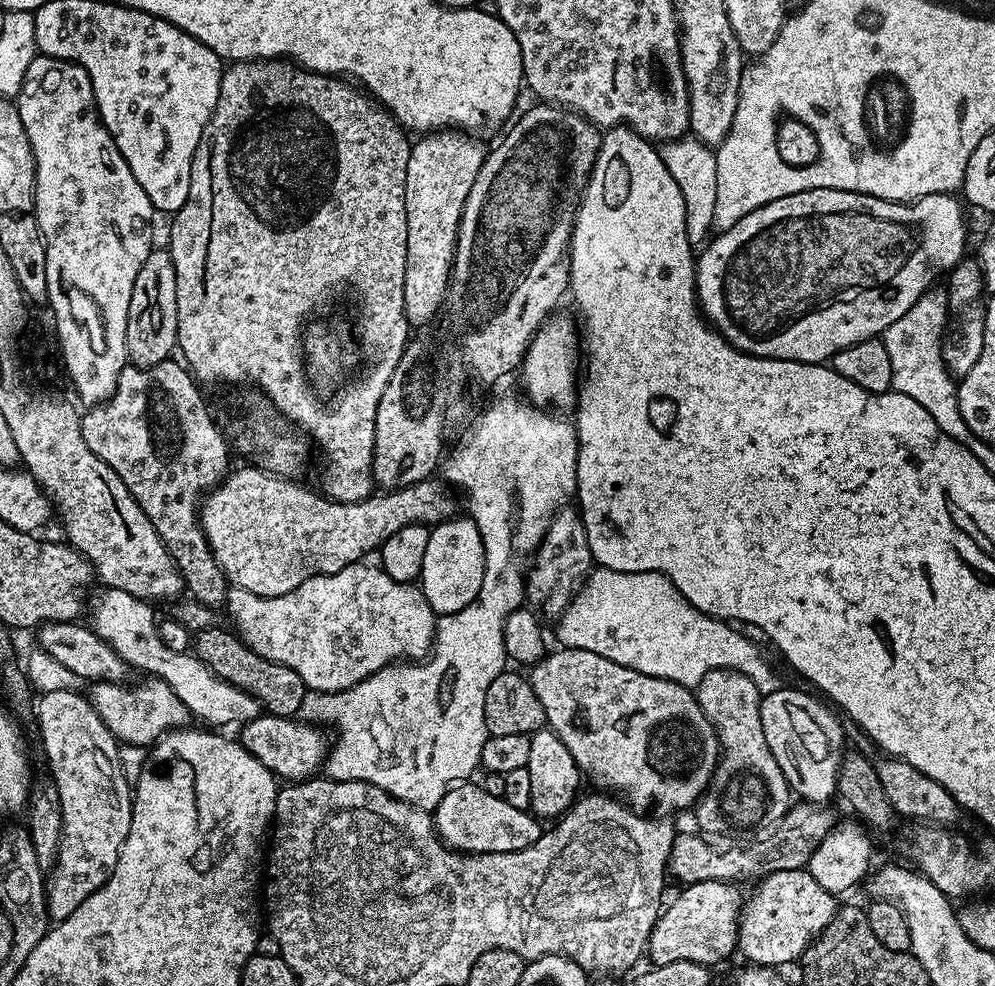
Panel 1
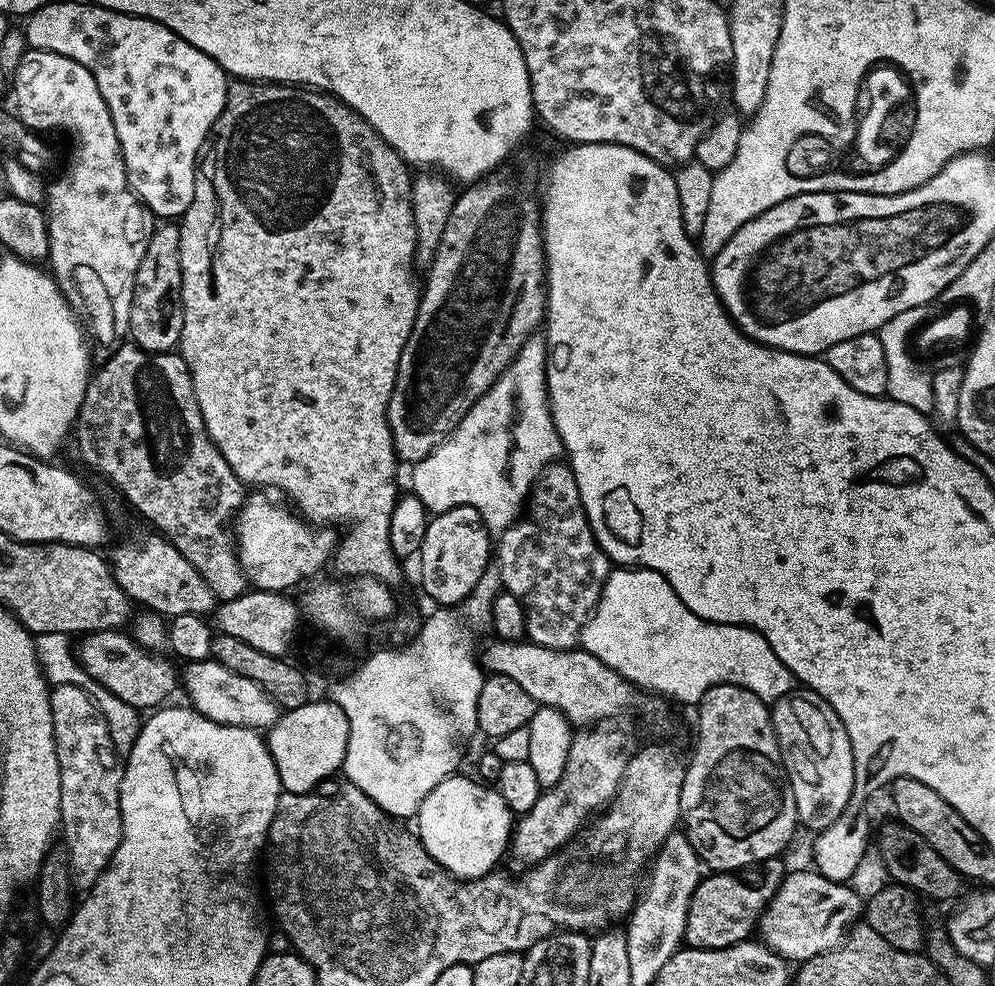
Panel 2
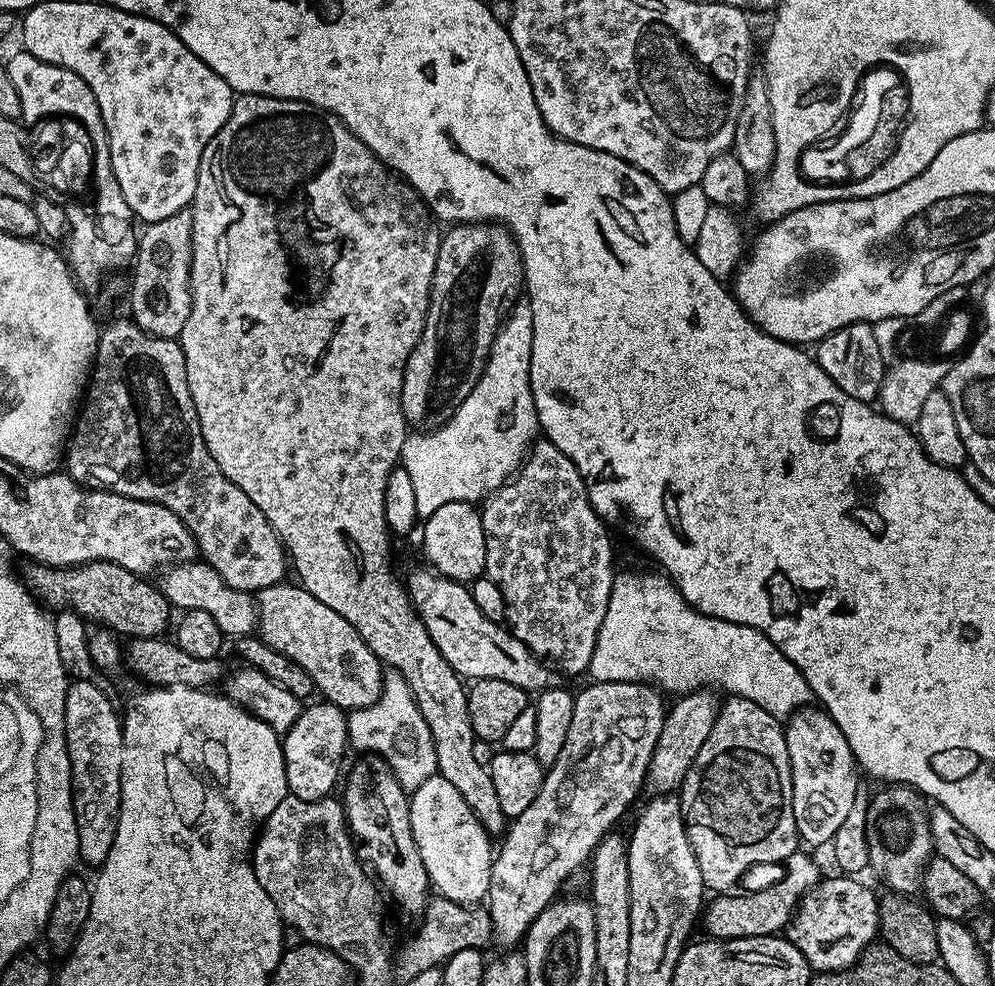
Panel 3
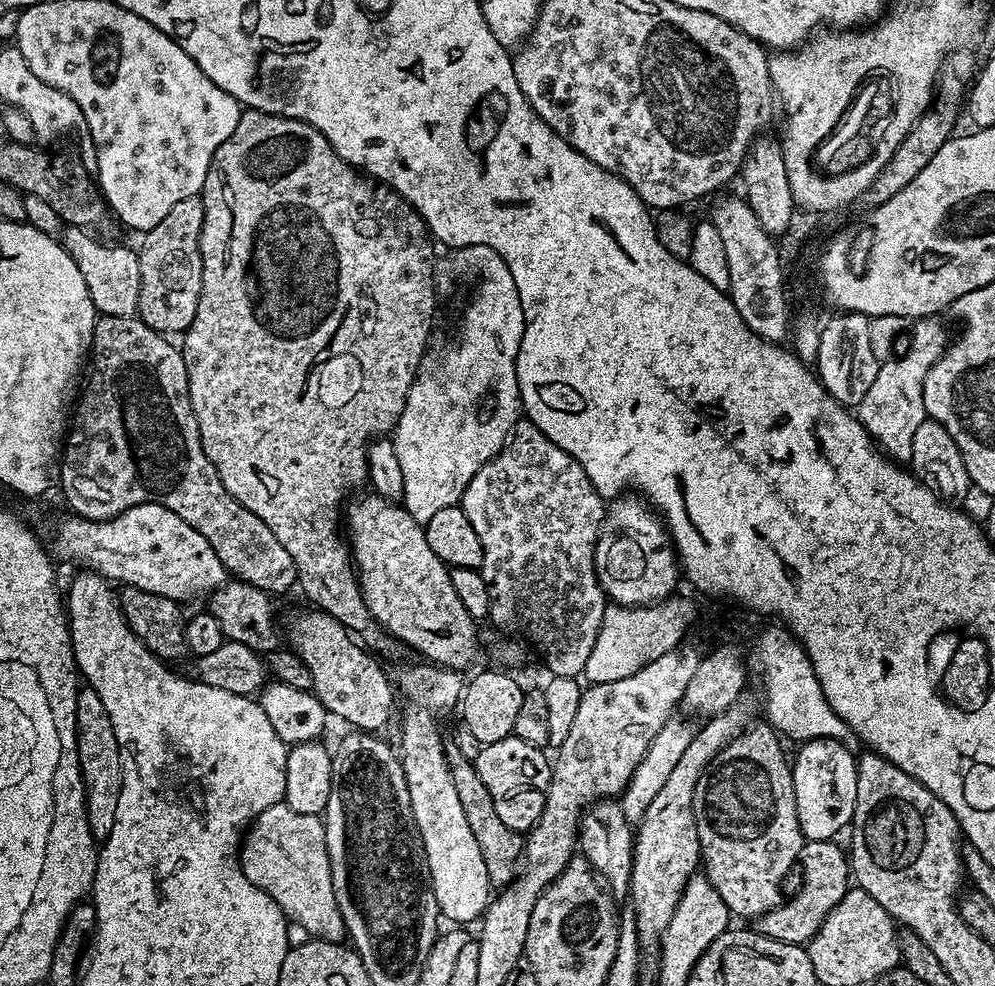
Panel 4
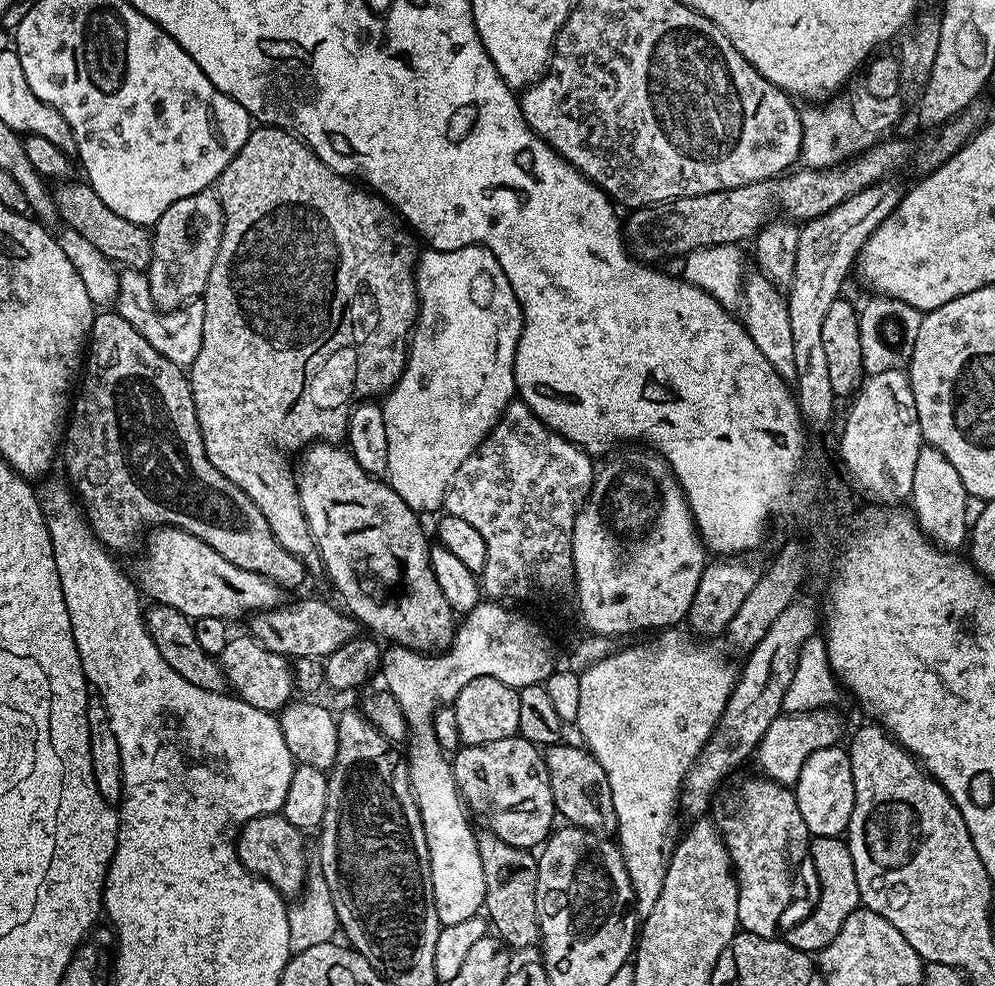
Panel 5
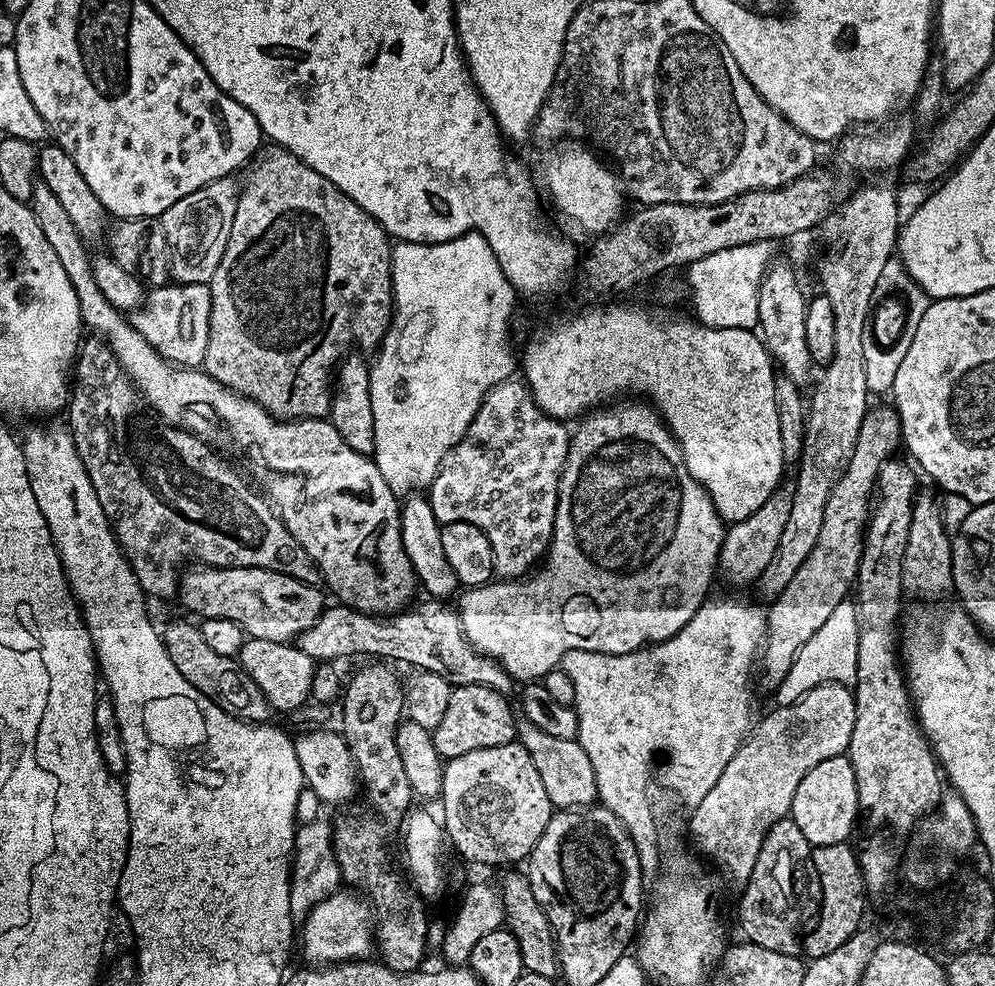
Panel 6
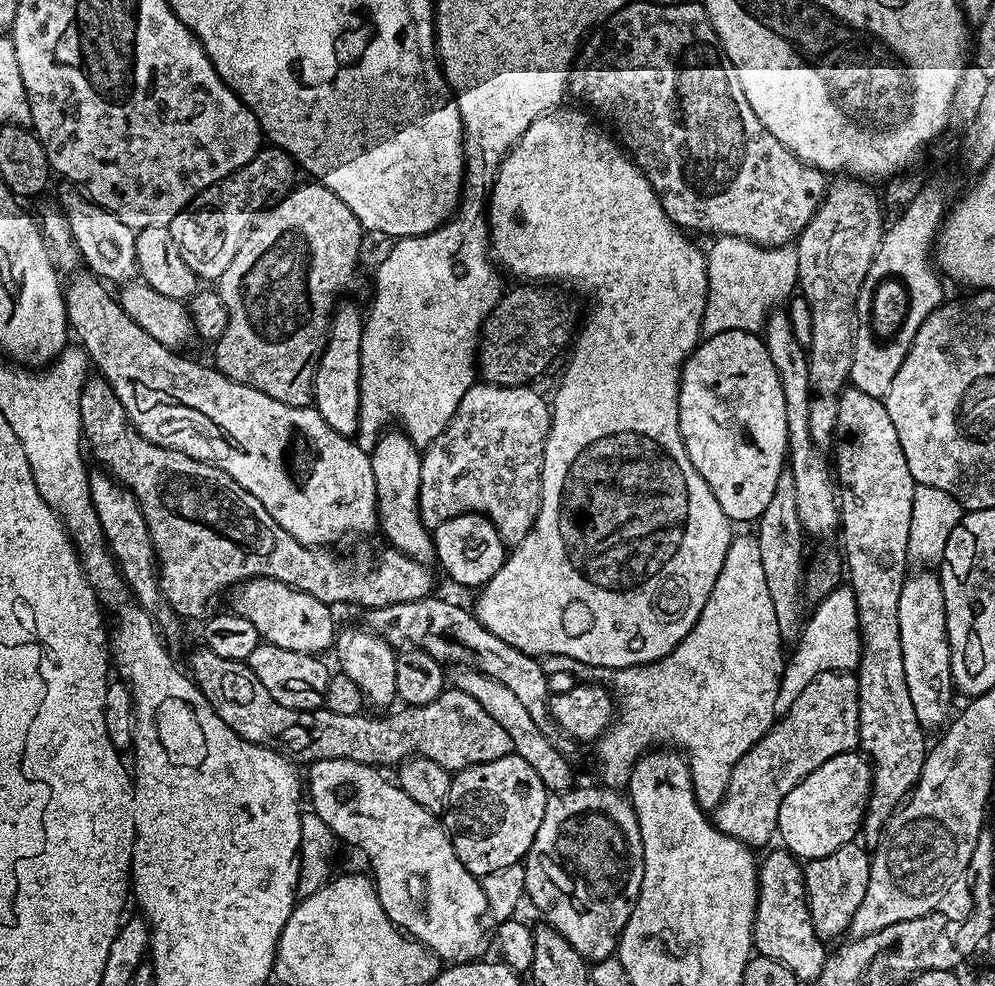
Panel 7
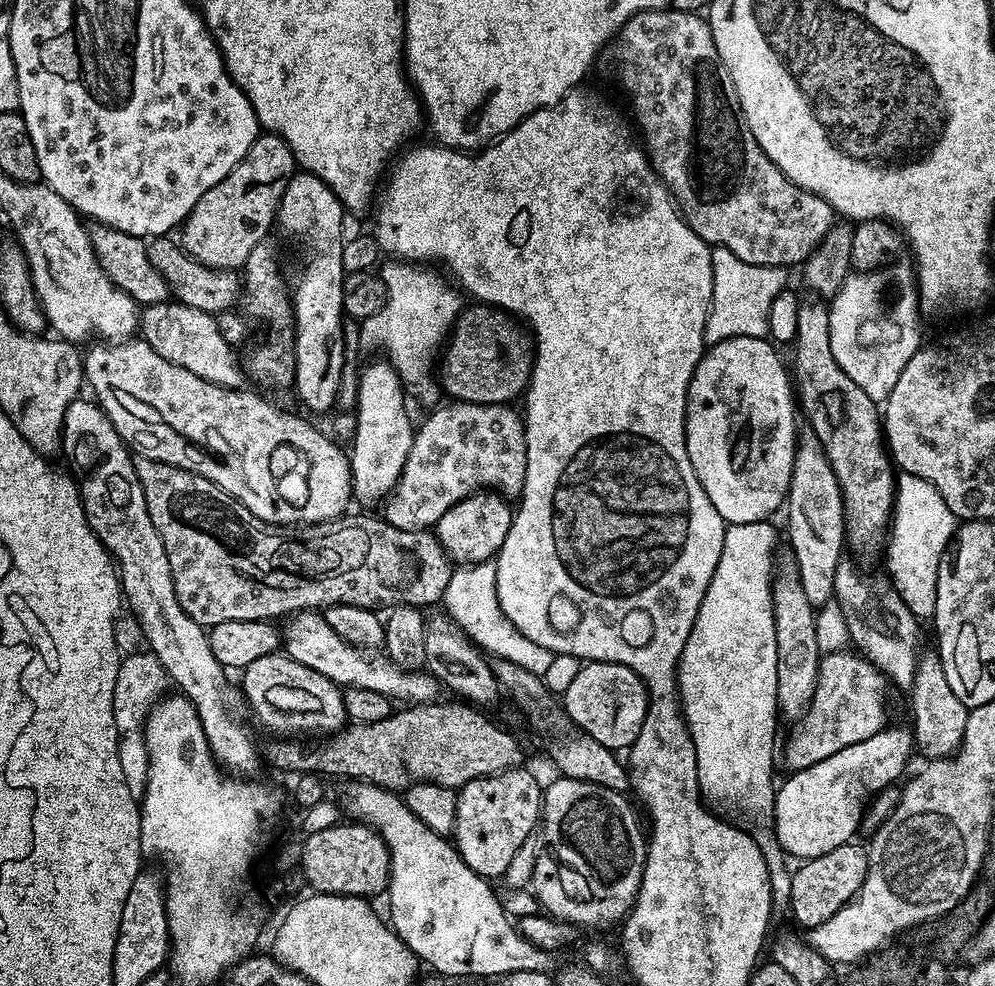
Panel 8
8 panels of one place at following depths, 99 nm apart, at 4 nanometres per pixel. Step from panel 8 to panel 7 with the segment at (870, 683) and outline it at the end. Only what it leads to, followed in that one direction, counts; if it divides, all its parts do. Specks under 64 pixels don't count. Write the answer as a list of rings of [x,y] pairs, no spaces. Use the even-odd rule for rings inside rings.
[[[852,672],[818,674],[808,683],[806,690],[802,690],[802,694],[794,698],[794,706],[790,706],[790,710],[783,713],[772,725],[772,729],[734,766],[724,797],[720,799],[720,805],[714,809],[716,828],[730,838],[748,845],[749,848],[759,850],[763,844],[771,842],[772,836],[774,840],[777,835],[778,810],[786,794],[790,794],[790,790],[794,790],[794,786],[798,786],[798,782],[802,782],[806,774],[818,770],[822,762],[830,762],[830,758],[838,754],[853,751],[859,739],[858,682],[855,675]]]

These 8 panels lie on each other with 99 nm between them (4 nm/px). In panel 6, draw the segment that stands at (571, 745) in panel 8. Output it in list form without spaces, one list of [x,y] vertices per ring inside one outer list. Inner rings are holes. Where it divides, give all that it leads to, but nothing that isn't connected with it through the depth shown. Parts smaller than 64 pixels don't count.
[[[428,598],[425,599],[425,604],[417,603],[415,606],[409,606],[391,616],[371,616],[369,612],[359,612],[356,608],[350,608],[347,606],[335,606],[336,608],[331,608],[331,606],[325,607],[319,618],[309,629],[306,629],[305,632],[301,633],[298,637],[298,647],[305,652],[306,655],[309,656],[315,662],[340,662],[340,659],[343,656],[368,656],[364,658],[375,658],[380,662],[392,662],[390,660],[397,660],[400,664],[409,664],[410,669],[419,670],[422,672],[433,672],[434,674],[440,675],[442,678],[448,680],[450,685],[455,686],[457,684],[461,684],[462,686],[470,686],[473,684],[474,686],[490,686],[494,690],[498,690],[499,692],[503,692],[505,694],[511,693],[511,688],[514,687],[514,681],[510,673],[502,667],[502,665],[497,662],[497,660],[493,660],[491,656],[484,656],[481,652],[470,643],[470,641],[466,638],[466,634],[462,630],[462,622],[460,621],[459,611],[455,607],[447,608],[447,603],[441,602],[436,598]]]

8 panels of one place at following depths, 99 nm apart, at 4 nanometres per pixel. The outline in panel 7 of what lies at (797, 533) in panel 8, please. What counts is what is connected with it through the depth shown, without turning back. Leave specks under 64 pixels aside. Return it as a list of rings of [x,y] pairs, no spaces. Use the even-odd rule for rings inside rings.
[[[776,310],[769,315],[768,323],[762,329],[764,345],[768,347],[770,362],[774,362],[774,370],[778,370],[778,378],[782,382],[782,398],[786,398],[786,426],[788,427],[788,455],[787,461],[794,476],[797,490],[797,512],[801,526],[809,537],[828,536],[838,528],[838,488],[834,483],[830,464],[824,461],[824,456],[818,445],[810,438],[810,402],[812,401],[812,379],[808,369],[808,353],[806,349],[794,338],[794,330],[790,326],[787,311]]]

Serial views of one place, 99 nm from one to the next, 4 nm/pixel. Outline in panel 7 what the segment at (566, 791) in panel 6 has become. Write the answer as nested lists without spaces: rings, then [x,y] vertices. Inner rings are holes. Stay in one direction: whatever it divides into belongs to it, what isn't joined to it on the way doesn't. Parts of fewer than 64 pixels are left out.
[[[458,668],[453,672],[453,676],[452,673],[450,676],[451,683],[458,690],[470,694],[470,698],[475,698],[482,710],[486,710],[486,714],[490,714],[490,718],[494,718],[494,722],[498,722],[498,726],[502,726],[506,734],[510,734],[513,753],[526,758],[526,763],[533,768],[534,774],[538,774],[538,778],[542,778],[549,793],[566,792],[573,787],[571,762],[552,745],[553,741],[541,730],[538,722],[530,718],[530,713],[522,707],[522,702],[518,702],[517,696],[507,686],[502,686],[502,682],[494,682],[494,678],[470,668]]]

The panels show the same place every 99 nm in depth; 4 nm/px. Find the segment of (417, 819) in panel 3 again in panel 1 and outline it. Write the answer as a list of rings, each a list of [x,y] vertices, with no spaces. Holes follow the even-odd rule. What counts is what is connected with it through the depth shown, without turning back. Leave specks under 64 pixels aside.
[[[461,782],[449,788],[434,810],[435,828],[449,848],[462,853],[520,851],[538,842],[541,821],[531,811],[510,806],[502,797],[494,797],[479,783]]]

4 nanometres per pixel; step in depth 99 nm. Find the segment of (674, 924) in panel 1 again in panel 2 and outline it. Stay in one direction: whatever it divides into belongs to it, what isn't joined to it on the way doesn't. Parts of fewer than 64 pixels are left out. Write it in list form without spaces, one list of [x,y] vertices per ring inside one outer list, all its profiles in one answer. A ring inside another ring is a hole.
[[[780,858],[767,861],[757,884],[747,884],[739,880],[736,874],[705,875],[694,890],[694,898],[690,902],[683,943],[690,948],[725,948],[749,939],[764,909],[772,901],[772,895],[784,881],[786,867],[782,861]]]

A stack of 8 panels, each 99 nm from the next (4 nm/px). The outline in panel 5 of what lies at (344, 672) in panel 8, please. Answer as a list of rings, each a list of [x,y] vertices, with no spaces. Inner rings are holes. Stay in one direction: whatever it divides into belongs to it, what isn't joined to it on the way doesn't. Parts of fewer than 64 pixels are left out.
[[[153,527],[143,541],[143,548],[134,571],[137,588],[147,599],[149,596],[149,601],[174,606],[174,610],[186,614],[193,622],[198,618],[223,618],[232,622],[235,616],[244,618],[255,611],[279,607],[283,601],[284,592],[279,586],[262,574],[226,562],[214,546],[206,546],[206,542],[181,528]]]

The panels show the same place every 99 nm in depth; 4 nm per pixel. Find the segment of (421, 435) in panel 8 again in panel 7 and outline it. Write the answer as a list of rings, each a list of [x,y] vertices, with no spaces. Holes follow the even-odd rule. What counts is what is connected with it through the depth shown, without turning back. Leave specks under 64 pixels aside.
[[[477,382],[462,394],[462,402],[442,434],[423,449],[420,458],[420,517],[428,529],[467,512],[479,512],[491,522],[505,545],[515,546],[530,534],[540,509],[540,475],[542,454],[552,421],[547,399],[535,392],[535,387],[498,386]]]

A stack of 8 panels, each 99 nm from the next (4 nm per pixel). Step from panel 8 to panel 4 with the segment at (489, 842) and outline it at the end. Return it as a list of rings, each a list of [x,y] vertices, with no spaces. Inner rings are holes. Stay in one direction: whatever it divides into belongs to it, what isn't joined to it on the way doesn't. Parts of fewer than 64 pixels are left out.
[[[510,735],[498,742],[483,745],[474,761],[478,778],[482,778],[486,790],[490,790],[498,818],[502,818],[510,830],[527,834],[538,822],[546,806],[546,794],[552,781],[552,764],[548,754],[545,749],[530,746],[530,742],[522,742],[522,738]]]

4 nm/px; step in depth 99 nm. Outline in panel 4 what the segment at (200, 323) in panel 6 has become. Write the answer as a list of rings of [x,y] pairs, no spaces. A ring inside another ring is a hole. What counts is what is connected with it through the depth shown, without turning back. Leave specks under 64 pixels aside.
[[[73,224],[67,225],[62,232],[62,243],[66,254],[74,258],[74,266],[82,270],[86,278],[86,290],[94,302],[100,316],[134,316],[137,315],[138,286],[140,285],[140,257],[137,249],[123,248],[116,244],[111,248],[100,240],[95,240],[93,233],[86,228]]]

